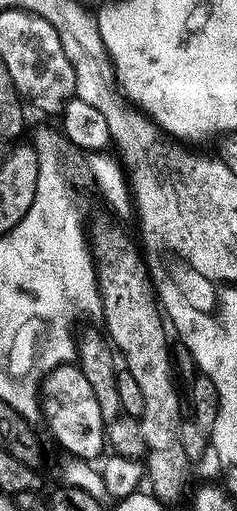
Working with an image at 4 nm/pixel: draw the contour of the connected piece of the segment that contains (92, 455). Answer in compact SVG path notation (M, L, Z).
M64 364L52 371L40 386L40 398L43 422L48 422L48 431L60 442L61 449L68 451L64 453L85 461L99 460L105 454L106 426L102 421L101 406L94 395L93 386L86 381L79 366Z

